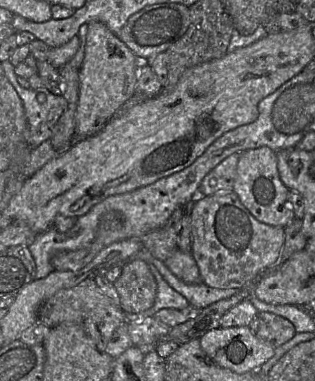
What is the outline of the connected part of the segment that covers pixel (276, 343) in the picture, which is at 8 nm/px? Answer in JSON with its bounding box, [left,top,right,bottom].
[248,312,296,348]

